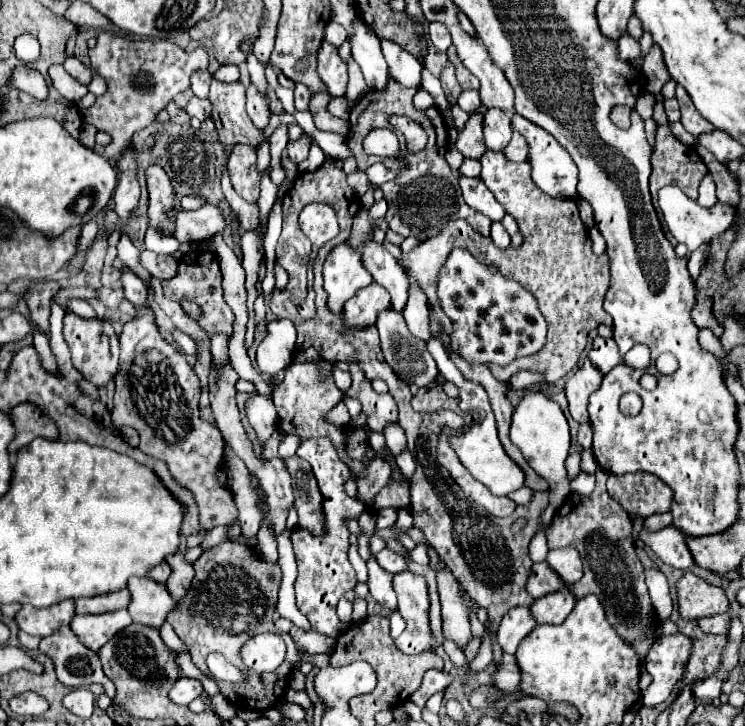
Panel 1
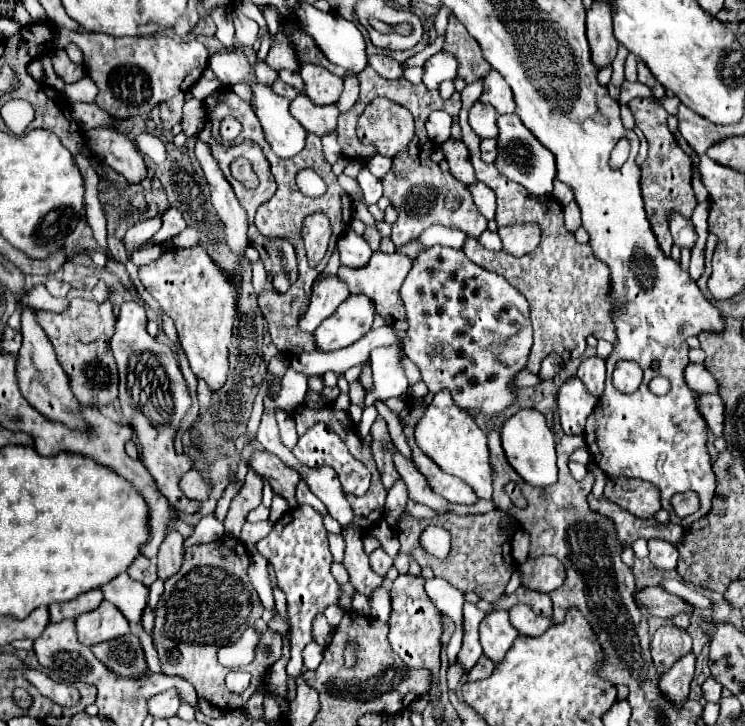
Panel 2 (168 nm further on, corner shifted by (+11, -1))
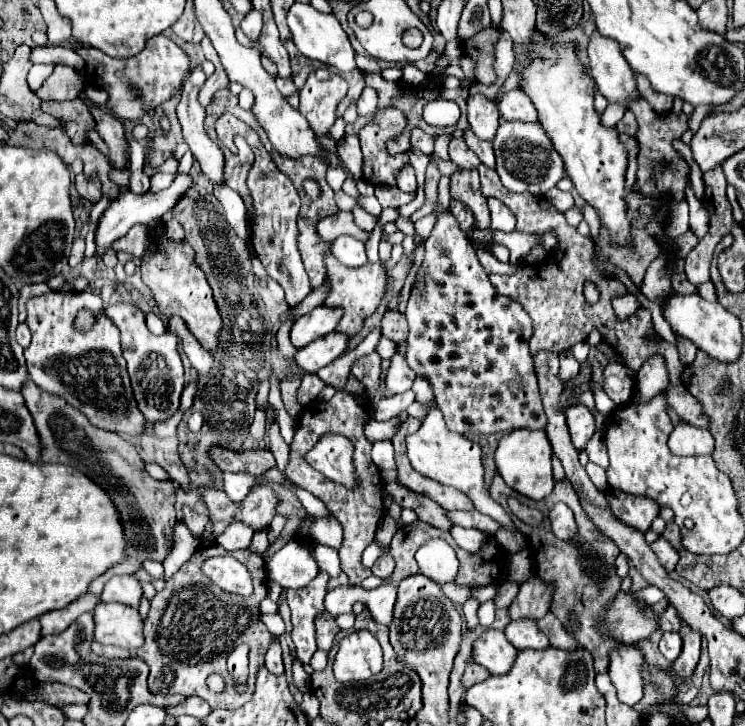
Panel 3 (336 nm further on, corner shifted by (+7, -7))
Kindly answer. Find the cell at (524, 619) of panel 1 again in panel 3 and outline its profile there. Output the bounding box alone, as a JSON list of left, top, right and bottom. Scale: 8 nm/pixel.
[473,628,517,674]

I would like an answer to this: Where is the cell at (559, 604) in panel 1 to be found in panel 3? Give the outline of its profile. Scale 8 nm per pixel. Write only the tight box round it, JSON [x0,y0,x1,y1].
[505,620,549,650]

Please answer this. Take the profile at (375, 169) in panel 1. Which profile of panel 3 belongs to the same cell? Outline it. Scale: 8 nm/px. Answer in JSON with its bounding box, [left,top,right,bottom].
[397,164,417,192]

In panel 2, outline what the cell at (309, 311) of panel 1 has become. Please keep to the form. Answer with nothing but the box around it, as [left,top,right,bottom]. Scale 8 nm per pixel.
[303,214,331,266]

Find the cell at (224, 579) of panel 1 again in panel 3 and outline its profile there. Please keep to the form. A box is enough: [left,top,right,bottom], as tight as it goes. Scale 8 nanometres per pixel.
[137,546,275,708]

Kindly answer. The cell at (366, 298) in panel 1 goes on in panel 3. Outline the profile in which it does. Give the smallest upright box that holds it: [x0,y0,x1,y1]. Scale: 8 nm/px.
[295,330,351,374]

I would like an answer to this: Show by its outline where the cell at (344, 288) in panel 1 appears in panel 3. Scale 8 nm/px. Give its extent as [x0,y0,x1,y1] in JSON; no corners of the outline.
[291,306,341,348]

